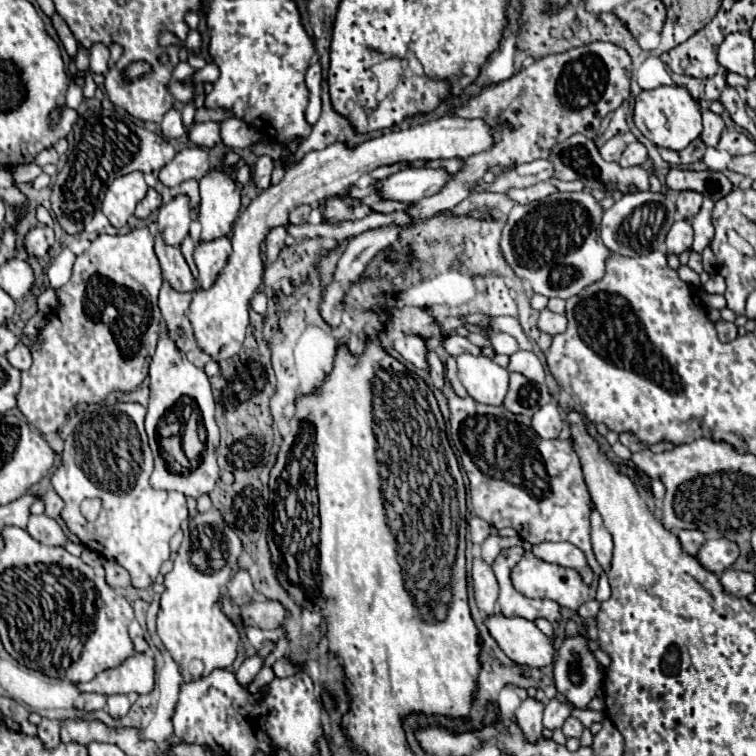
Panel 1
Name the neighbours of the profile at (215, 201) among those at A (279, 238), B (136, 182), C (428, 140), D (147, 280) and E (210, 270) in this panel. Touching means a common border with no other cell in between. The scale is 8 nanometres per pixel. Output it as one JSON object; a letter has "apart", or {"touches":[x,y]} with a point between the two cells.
{"A":"apart","B":"apart","C":{"touches":[233,224]},"D":"apart","E":{"touches":[215,238]}}

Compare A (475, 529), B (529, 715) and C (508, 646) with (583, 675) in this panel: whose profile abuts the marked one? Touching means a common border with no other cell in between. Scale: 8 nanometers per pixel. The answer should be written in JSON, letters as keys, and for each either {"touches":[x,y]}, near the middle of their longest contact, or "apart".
{"A":"apart","B":"apart","C":{"touches":[554,656]}}

